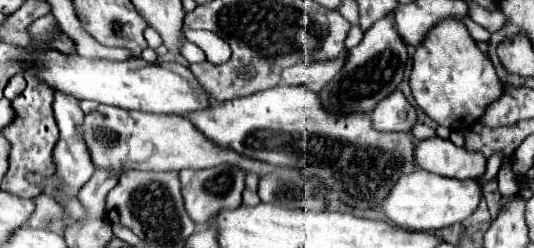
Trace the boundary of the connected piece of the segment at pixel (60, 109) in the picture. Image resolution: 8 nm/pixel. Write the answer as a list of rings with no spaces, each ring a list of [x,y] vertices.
[[[54,93],[54,117],[56,117],[56,123],[58,123],[58,129],[60,129],[60,141],[58,145],[54,147],[54,163],[56,163],[56,177],[60,177],[66,185],[60,187],[66,195],[74,197],[74,191],[78,187],[82,187],[90,177],[92,173],[96,171],[96,167],[92,165],[92,159],[90,159],[90,153],[88,153],[88,147],[86,147],[86,141],[82,139],[82,123],[84,123],[84,111],[80,109],[80,101],[76,97],[68,97],[64,93]]]

